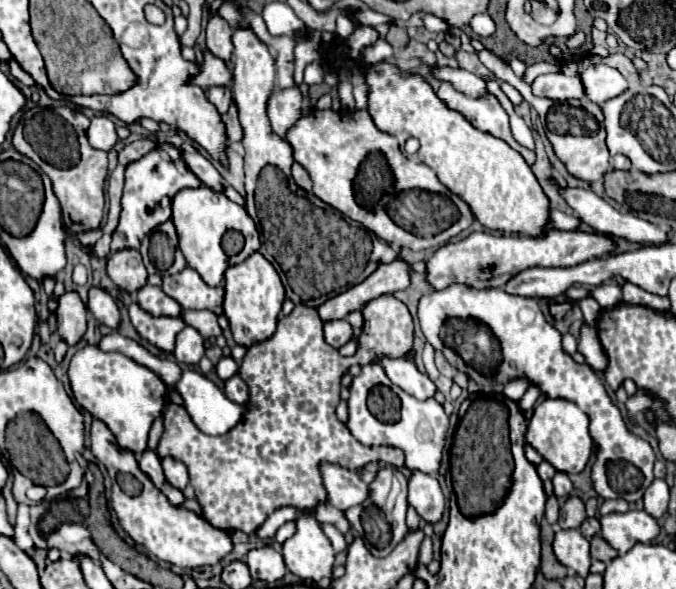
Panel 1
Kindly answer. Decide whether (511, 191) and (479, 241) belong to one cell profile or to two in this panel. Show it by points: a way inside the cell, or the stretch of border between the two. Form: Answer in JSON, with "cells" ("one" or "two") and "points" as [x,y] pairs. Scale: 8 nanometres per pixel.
{"cells":"two","points":[[489,231],[509,235],[529,236],[534,238],[542,237],[547,232]]}

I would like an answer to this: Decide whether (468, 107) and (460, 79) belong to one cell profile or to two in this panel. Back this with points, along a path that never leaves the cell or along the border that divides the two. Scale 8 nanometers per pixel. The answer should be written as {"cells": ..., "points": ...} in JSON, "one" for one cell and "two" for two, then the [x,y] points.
{"cells":"two","points":[[441,83],[449,82],[458,92],[462,92],[462,94],[470,98],[481,98],[489,93]]}

